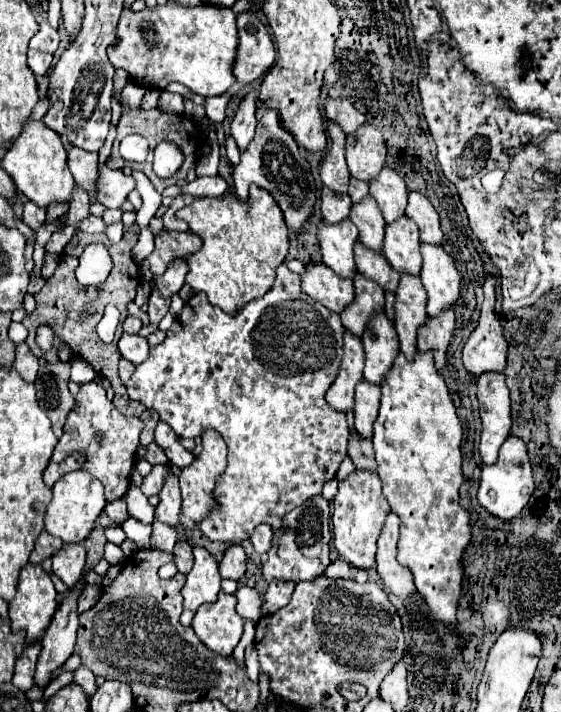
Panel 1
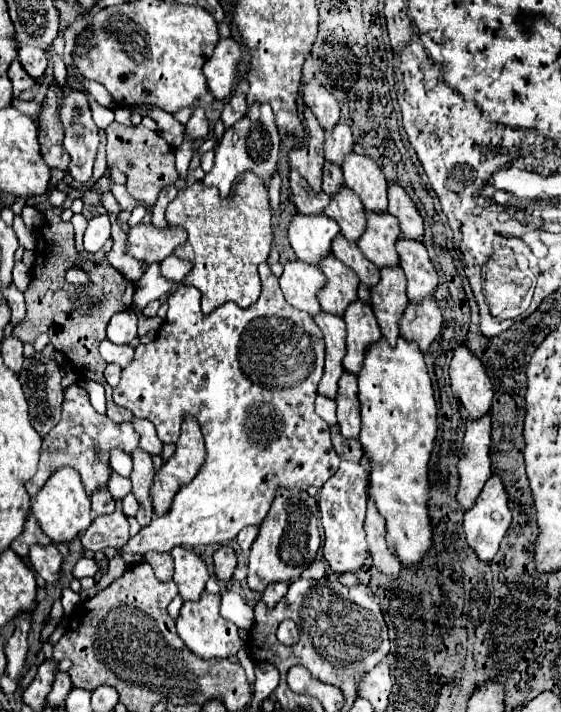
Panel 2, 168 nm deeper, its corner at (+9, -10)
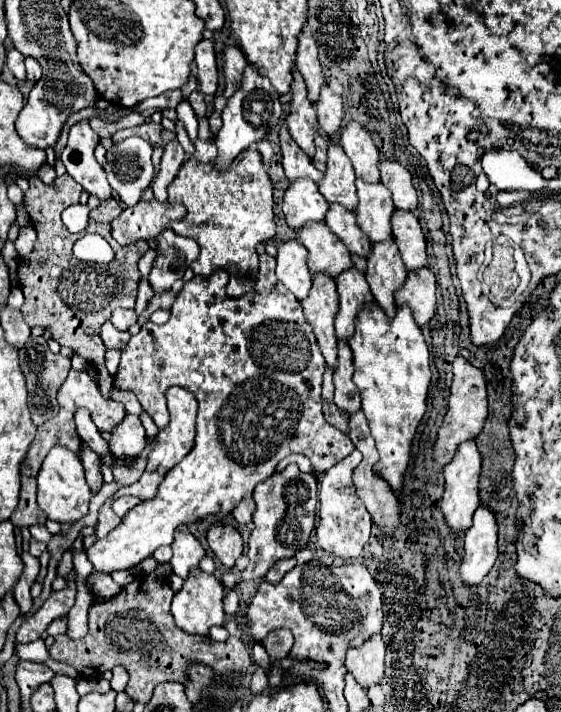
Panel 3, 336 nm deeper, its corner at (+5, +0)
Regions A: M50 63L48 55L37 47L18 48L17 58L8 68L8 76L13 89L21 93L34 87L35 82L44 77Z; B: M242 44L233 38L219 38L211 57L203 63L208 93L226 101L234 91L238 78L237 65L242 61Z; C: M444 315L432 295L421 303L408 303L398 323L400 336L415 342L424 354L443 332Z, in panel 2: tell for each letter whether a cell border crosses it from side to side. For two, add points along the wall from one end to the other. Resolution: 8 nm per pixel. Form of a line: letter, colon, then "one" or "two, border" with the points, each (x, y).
A: two, border (17, 58), (22, 68), (36, 80)
B: one
C: one

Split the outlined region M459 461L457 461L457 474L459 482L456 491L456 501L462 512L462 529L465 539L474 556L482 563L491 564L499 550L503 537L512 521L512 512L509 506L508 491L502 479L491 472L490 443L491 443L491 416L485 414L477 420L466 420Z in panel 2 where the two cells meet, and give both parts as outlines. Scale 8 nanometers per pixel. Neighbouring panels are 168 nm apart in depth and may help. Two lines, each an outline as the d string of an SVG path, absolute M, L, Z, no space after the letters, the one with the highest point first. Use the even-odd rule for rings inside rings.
M485 414L477 420L466 420L464 424L466 431L457 461L459 482L456 491L456 501L463 513L475 506L475 500L485 482L494 474L491 472L490 459L490 414Z
M493 474L485 482L481 493L475 500L475 506L463 513L462 529L465 539L467 539L471 550L474 551L474 556L482 563L492 563L512 521L512 512L509 506L510 494L507 495L505 490L508 491L502 479L498 475Z

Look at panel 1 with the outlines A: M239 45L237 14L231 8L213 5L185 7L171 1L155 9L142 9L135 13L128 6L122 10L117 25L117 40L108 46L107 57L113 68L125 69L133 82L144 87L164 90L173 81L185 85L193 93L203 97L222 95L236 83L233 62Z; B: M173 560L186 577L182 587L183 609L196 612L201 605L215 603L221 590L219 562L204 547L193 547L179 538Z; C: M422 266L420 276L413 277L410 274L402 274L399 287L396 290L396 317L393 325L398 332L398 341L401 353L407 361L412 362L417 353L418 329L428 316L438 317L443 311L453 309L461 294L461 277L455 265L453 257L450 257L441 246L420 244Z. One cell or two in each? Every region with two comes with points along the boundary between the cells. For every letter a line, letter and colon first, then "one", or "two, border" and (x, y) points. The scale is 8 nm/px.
A: one
B: two, border (193, 548), (192, 565), (185, 576)
C: two, border (419, 276), (421, 285), (427, 295), (425, 311), (428, 315)

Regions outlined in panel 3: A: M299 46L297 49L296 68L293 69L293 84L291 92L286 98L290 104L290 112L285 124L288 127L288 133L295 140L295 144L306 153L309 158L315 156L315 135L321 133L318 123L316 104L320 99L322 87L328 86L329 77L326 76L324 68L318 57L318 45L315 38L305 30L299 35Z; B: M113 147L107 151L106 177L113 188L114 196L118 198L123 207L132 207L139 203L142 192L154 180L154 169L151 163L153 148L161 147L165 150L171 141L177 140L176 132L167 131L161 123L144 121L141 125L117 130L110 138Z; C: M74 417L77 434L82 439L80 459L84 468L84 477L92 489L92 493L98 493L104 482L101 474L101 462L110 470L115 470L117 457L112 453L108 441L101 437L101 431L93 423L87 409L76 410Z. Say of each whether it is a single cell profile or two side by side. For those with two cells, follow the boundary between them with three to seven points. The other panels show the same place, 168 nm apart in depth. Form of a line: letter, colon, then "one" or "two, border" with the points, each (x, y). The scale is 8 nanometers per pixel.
A: two, border (296, 67), (296, 70), (304, 80), (307, 98), (314, 105)
B: two, border (114, 144), (128, 136), (136, 135), (142, 137), (152, 148)
C: two, border (82, 442), (92, 450), (102, 461)

